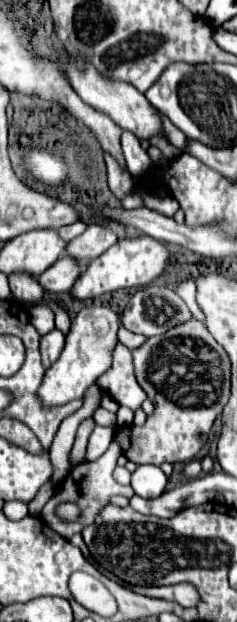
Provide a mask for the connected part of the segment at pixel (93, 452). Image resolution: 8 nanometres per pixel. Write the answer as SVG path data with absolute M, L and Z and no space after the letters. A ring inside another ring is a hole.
M115 426L113 428L95 428L93 434L89 436L89 446L87 446L87 460L97 460L109 446L111 438L115 436Z

